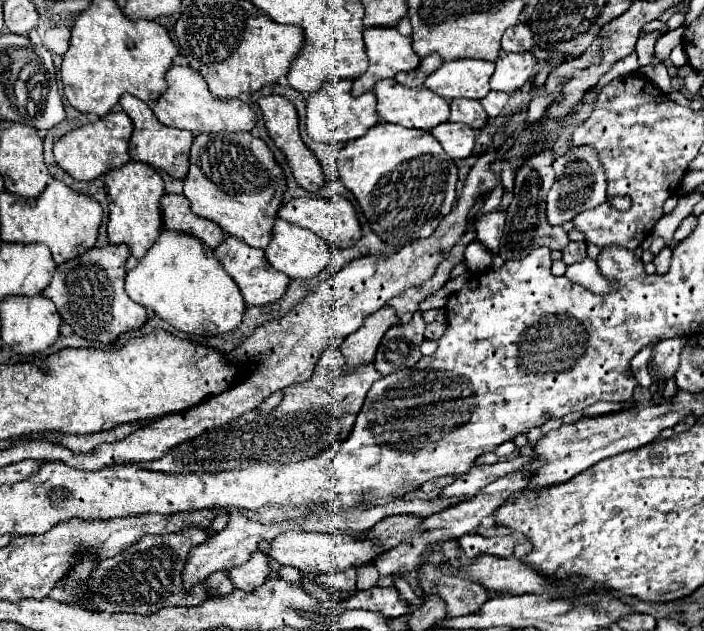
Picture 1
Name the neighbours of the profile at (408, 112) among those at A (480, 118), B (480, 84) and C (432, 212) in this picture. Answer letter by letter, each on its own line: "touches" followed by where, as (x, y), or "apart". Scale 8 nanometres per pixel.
A: touches (449, 110)
B: touches (436, 93)
C: touches (405, 126)

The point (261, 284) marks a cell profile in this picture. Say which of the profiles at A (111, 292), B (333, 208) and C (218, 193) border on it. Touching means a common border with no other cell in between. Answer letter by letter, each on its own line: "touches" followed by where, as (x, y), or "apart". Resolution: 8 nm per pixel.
A: apart
B: apart
C: touches (244, 242)

